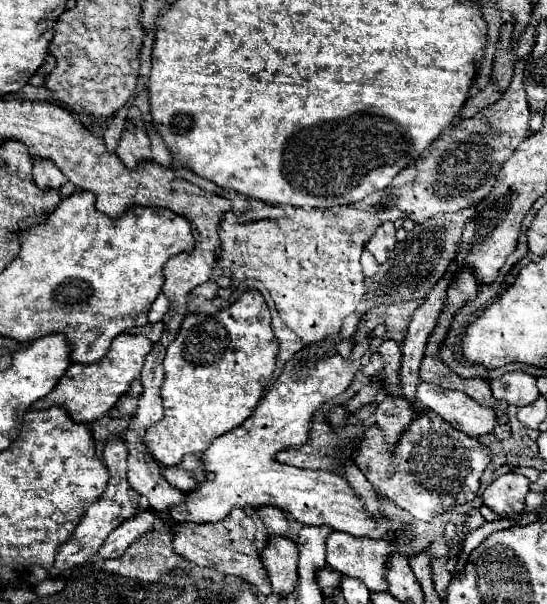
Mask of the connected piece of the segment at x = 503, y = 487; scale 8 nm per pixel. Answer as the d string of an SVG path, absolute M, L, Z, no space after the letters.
M507 472L485 488L485 506L499 516L511 516L515 512L521 512L525 508L525 494L531 490L529 484L531 480L527 476Z

